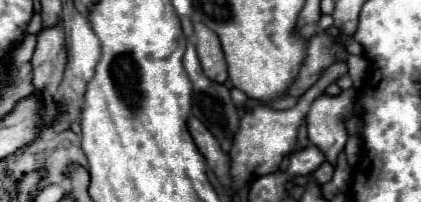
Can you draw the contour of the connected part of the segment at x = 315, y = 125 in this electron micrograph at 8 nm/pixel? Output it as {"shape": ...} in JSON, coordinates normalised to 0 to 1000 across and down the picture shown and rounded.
{"shape":[[[815,450],[800,480],[762,470],[743,500],[729,559],[734,698],[762,738],[772,787],[796,817],[800,767],[824,708],[824,649],[815,629],[815,579],[834,559],[843,510],[843,450]]]}

